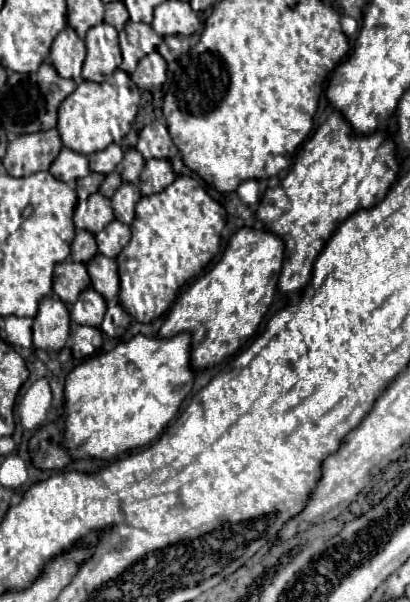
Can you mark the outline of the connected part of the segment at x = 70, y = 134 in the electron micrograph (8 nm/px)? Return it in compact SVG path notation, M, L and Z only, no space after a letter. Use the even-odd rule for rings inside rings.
M116 69L114 75L104 83L82 81L76 91L62 101L58 111L58 131L62 143L82 155L90 155L94 151L106 149L112 143L119 143L132 129L138 113L138 103L140 90L122 69Z

